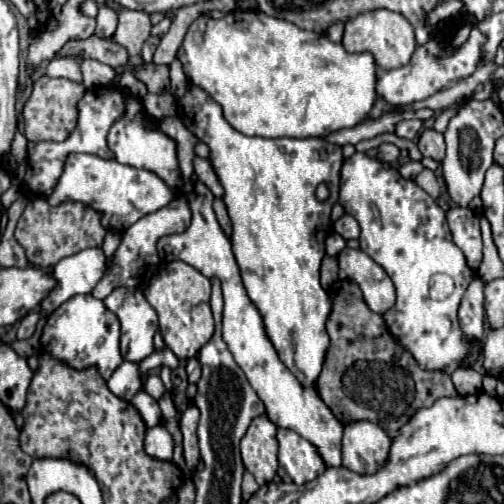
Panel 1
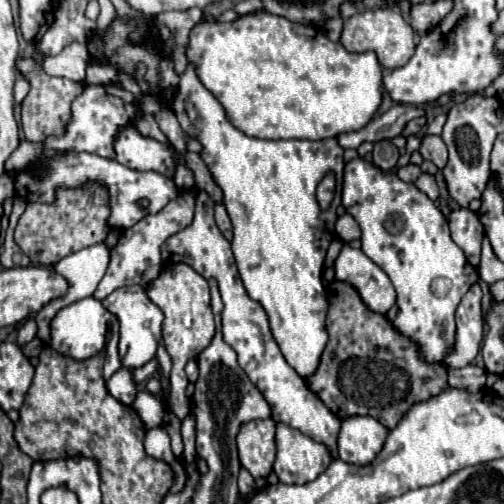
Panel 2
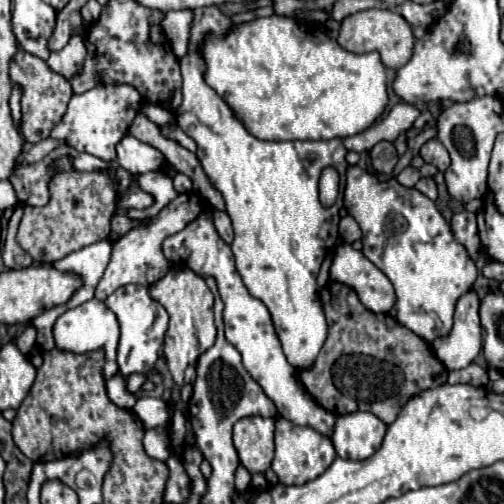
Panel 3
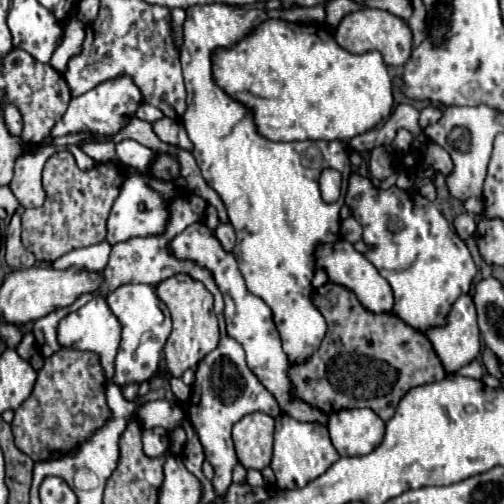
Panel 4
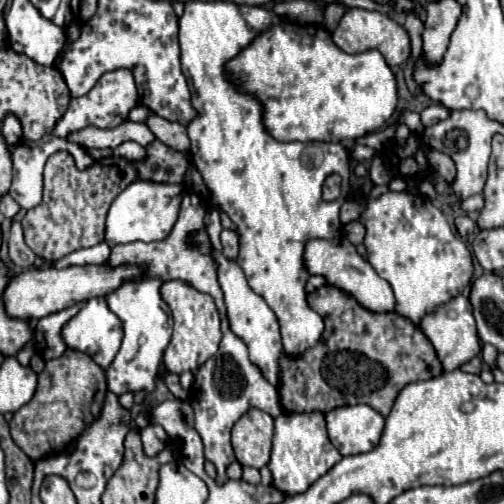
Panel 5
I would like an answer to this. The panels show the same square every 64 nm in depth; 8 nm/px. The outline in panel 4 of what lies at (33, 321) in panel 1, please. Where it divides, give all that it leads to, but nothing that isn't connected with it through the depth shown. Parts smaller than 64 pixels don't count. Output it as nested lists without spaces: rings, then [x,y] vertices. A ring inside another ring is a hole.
[[[26,332],[20,340],[20,344],[16,346],[16,352],[24,358],[24,360],[30,360],[32,354],[36,354],[36,346],[34,346],[34,334],[32,332]]]

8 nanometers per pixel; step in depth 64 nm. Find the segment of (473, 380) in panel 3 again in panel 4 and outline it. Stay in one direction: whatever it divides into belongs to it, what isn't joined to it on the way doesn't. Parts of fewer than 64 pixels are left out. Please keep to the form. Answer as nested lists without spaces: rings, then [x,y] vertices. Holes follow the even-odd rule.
[[[474,360],[474,362],[470,362],[468,366],[460,368],[456,374],[458,374],[458,376],[472,376],[474,380],[482,380],[482,376],[484,376],[484,370],[482,370],[482,364],[480,364],[478,360]]]

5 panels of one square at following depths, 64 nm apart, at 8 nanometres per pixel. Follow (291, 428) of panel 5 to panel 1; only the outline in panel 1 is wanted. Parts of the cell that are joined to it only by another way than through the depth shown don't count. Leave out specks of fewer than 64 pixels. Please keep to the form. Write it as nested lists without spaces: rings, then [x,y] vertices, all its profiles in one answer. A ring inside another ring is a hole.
[[[278,430],[280,454],[278,454],[278,476],[284,482],[306,484],[324,472],[326,464],[318,450],[292,430]]]

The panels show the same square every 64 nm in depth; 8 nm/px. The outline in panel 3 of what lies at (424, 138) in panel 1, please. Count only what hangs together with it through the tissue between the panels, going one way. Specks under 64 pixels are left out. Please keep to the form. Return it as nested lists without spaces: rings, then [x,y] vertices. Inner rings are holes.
[[[438,138],[428,140],[428,142],[420,148],[420,156],[422,156],[428,164],[434,164],[440,172],[444,172],[444,170],[450,166],[450,156],[448,156],[446,148],[440,144]]]

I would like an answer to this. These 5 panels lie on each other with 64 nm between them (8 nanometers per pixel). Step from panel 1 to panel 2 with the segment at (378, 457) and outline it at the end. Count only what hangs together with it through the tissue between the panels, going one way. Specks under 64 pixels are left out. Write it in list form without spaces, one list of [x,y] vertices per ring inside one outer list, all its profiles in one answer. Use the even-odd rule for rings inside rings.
[[[346,418],[342,420],[342,428],[338,434],[338,456],[348,464],[370,464],[384,446],[386,436],[388,430],[376,418]]]

